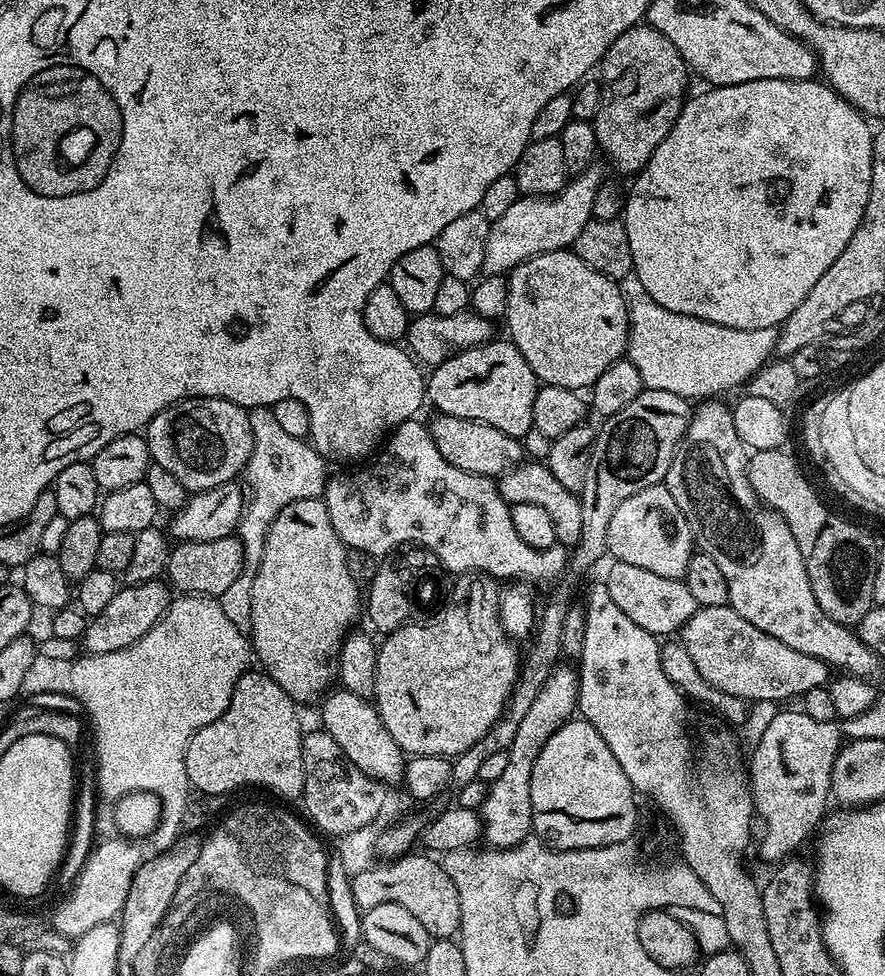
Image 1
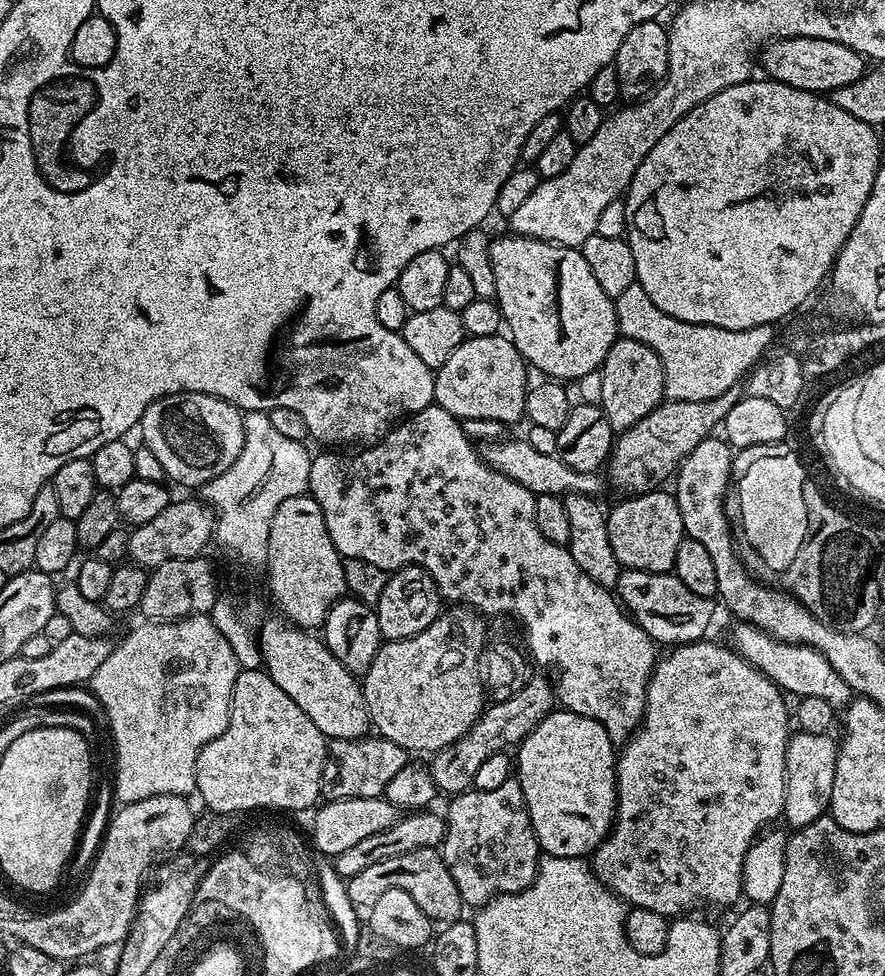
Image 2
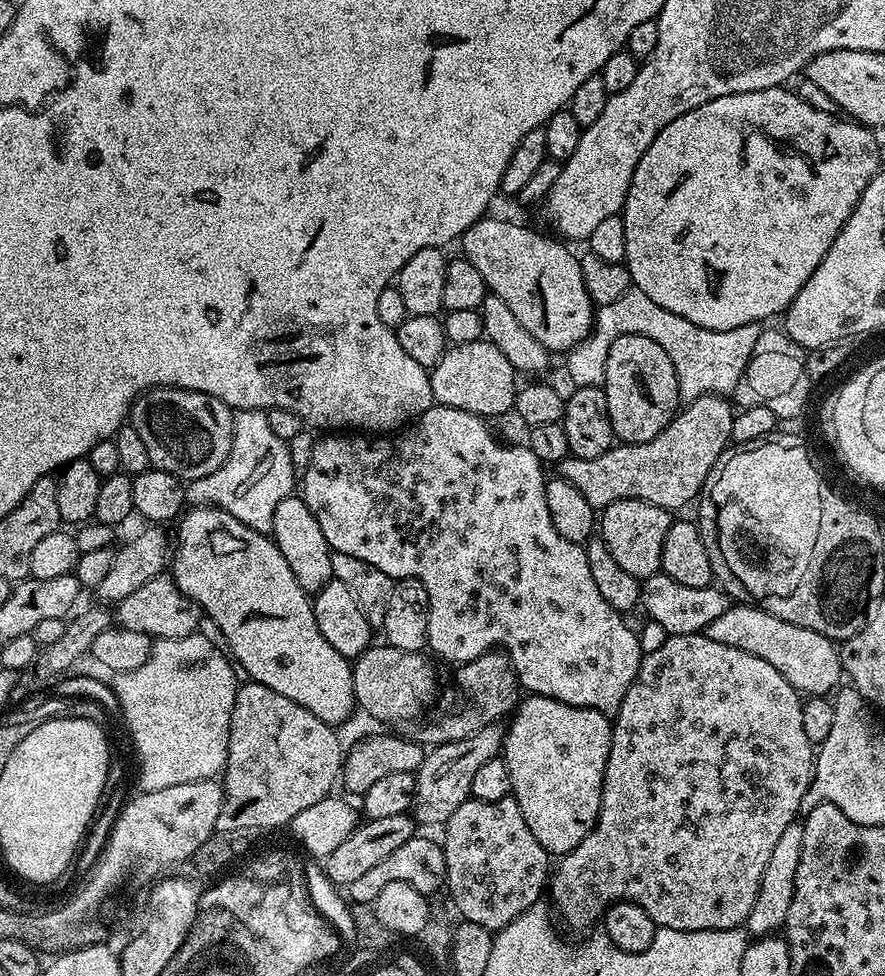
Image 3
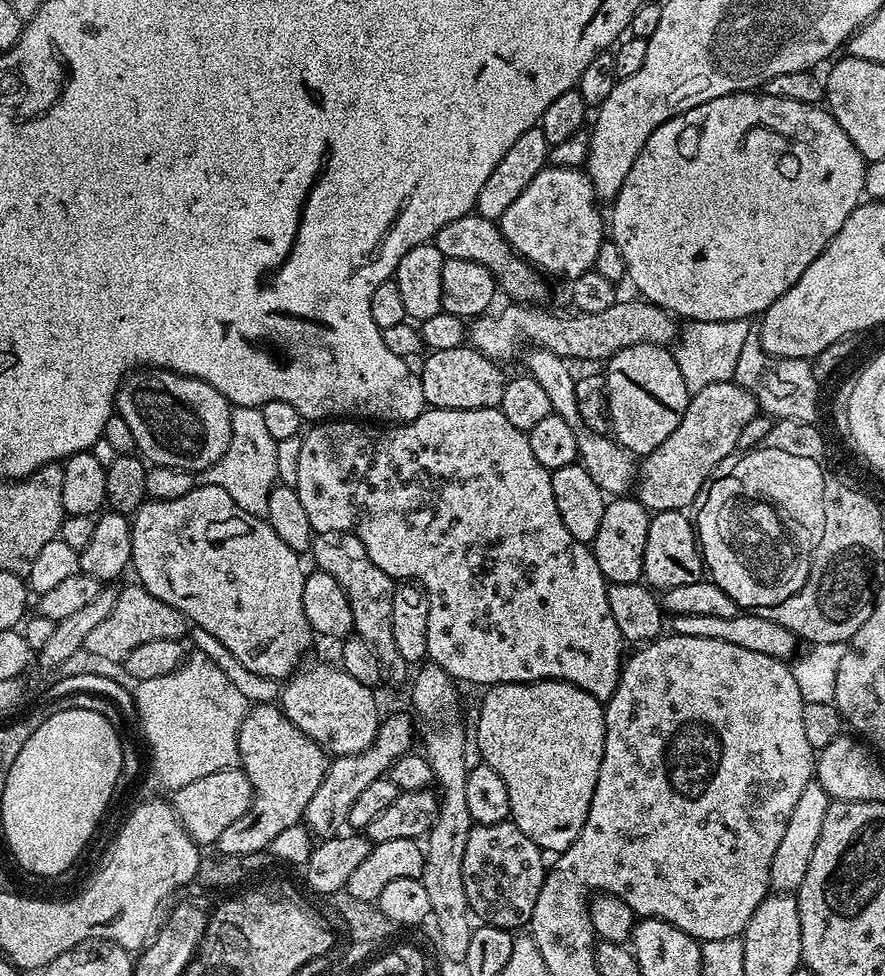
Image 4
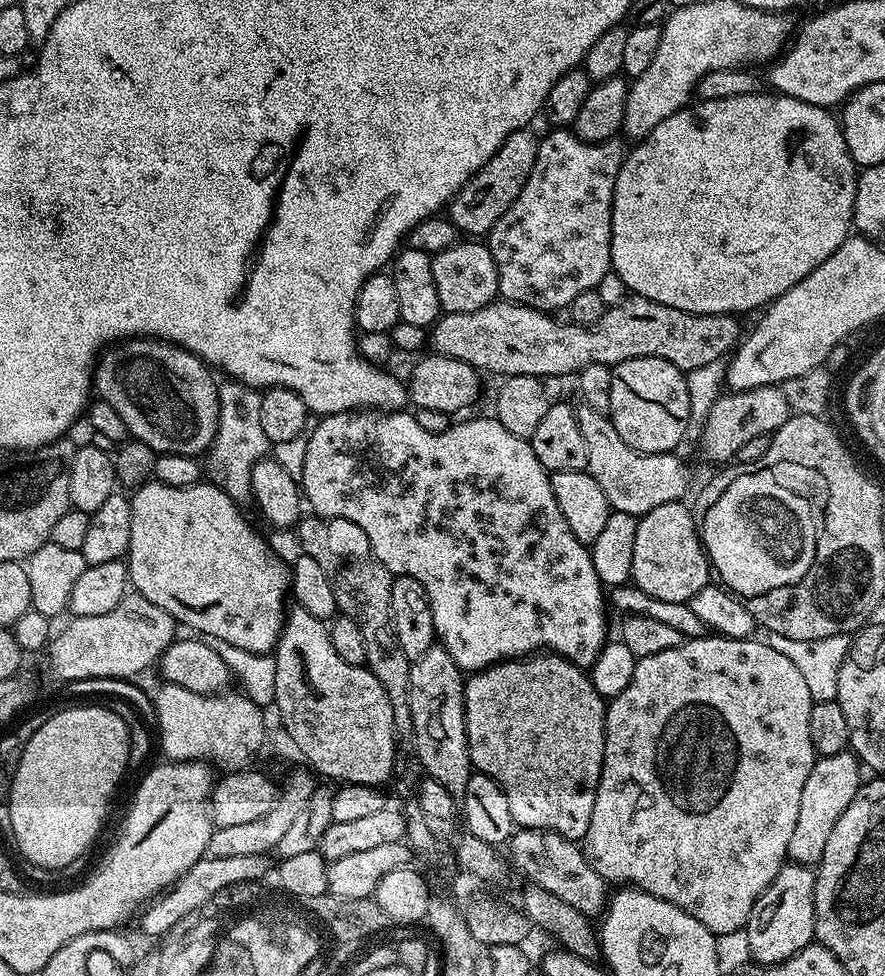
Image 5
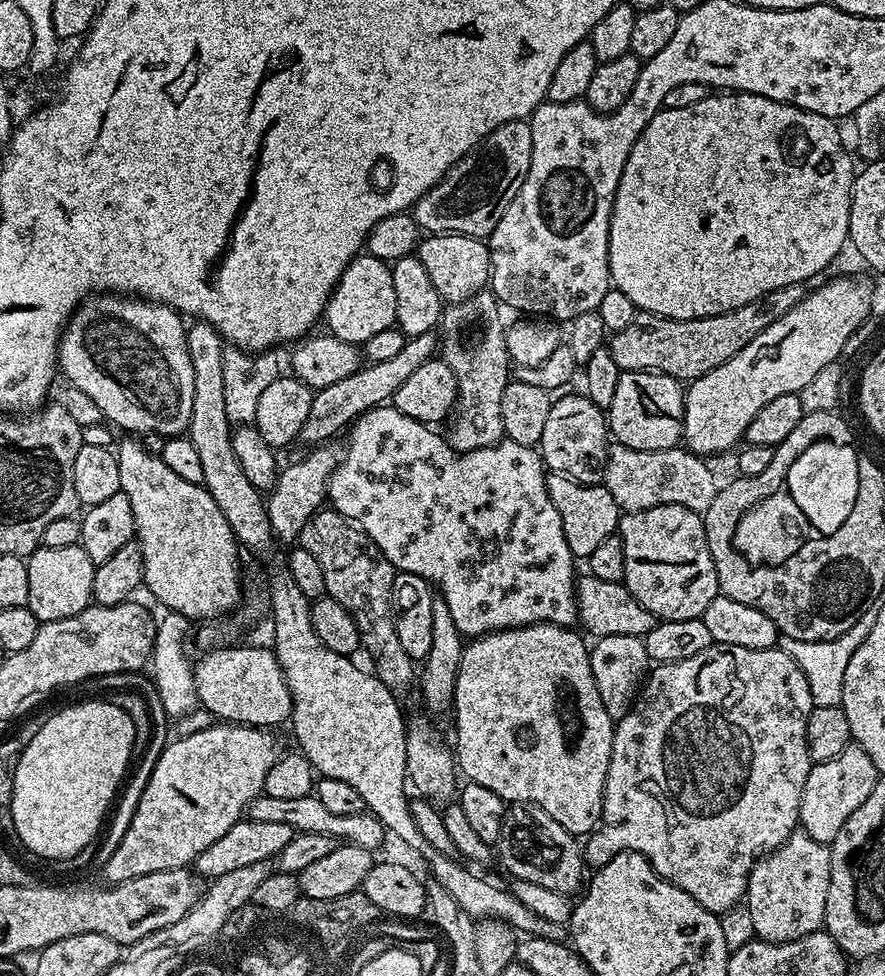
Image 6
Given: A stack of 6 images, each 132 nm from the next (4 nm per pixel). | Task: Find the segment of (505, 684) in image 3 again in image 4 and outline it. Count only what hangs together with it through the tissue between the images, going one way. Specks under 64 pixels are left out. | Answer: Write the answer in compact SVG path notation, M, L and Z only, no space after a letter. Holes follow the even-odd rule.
M392 712L379 721L377 733L373 741L360 753L345 756L333 755L328 762L328 769L322 778L322 786L318 786L314 798L310 798L310 806L306 806L302 817L305 826L317 841L328 840L332 836L341 835L348 823L348 815L354 801L370 786L370 782L381 779L387 773L392 761L405 755L412 744L412 720L404 712Z

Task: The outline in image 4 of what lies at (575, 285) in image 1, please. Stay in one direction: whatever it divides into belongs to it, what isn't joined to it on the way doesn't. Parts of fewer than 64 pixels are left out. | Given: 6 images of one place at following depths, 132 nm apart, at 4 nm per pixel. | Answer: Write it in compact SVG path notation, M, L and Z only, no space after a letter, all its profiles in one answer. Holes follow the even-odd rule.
M475 214L454 218L454 222L446 222L446 226L438 230L434 243L445 260L466 258L466 262L478 262L486 266L486 270L496 279L499 291L503 295L505 292L513 301L536 306L542 302L539 300L548 296L549 281L513 250L510 242L506 242L506 238L501 234L500 225L495 220L487 220Z

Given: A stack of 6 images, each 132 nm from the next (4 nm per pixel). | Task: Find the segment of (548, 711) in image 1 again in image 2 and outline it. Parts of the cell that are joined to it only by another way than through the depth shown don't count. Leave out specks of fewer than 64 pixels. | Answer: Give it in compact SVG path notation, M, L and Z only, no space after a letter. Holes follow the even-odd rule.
M511 776L497 789L488 791L471 789L455 795L451 800L453 801L448 806L448 812L445 811L444 814L445 832L440 853L465 905L480 908L496 896L512 895L528 888L536 876L542 849L530 822L529 810L519 780Z

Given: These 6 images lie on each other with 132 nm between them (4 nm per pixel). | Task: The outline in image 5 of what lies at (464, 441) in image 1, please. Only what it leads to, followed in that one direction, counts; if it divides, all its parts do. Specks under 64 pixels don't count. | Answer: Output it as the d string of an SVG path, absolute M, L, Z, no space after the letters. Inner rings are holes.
M763 384L745 392L729 391L717 398L714 406L710 406L710 414L704 419L704 452L712 460L731 461L749 438L755 438L758 434L771 436L791 415L793 410L786 402L783 387Z

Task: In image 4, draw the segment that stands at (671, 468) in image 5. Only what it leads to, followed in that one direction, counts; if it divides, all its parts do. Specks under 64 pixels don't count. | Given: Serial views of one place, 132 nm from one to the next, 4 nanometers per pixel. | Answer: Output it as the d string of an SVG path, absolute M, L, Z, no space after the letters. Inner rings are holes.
M529 347L527 349L528 357L525 358L524 364L527 375L534 378L534 382L538 382L538 386L542 386L542 390L550 398L550 406L553 413L562 418L566 418L570 430L576 432L576 441L578 442L578 460L583 464L584 469L590 474L590 478L594 478L594 482L598 482L600 489L609 497L620 498L625 495L624 492L633 487L634 481L638 476L638 460L632 453L620 447L611 435L603 432L590 432L586 425L582 414L578 410L578 394L576 393L577 377L572 376L569 361L564 357L546 352L542 348Z

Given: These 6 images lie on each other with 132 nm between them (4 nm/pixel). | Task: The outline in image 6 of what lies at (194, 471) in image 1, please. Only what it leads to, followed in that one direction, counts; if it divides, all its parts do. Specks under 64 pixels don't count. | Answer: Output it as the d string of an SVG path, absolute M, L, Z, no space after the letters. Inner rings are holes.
M123 294L89 296L61 331L58 368L71 387L83 390L96 403L109 425L125 428L125 433L153 432L171 438L188 431L190 409L194 407L194 366L190 366L186 350L185 317L168 304Z

